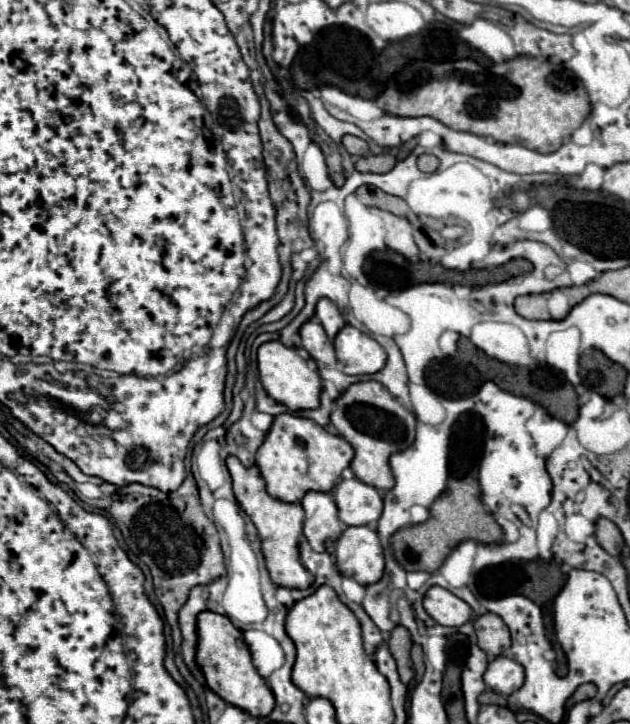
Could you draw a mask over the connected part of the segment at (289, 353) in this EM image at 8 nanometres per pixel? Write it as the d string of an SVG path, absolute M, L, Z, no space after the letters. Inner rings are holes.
M266 342L258 348L258 370L260 382L264 390L280 404L296 410L312 410L320 406L320 392L322 392L322 378L316 370L308 366L304 358L300 358L292 348L284 346L282 342Z

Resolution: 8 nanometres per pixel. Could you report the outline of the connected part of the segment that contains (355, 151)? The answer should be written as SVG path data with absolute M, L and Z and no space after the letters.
M344 136L344 138L342 138L342 144L344 144L344 148L346 148L352 156L368 156L368 154L370 154L368 144L366 144L362 138Z

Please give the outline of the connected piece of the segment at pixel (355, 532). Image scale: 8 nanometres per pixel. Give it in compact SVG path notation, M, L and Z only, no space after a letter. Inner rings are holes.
M348 526L336 544L336 566L342 576L362 586L376 584L384 574L384 554L378 534L368 526Z

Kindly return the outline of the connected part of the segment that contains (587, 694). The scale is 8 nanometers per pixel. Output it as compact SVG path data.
M582 684L576 688L574 696L570 698L570 704L576 704L576 702L582 702L582 700L588 700L588 698L594 698L596 696L596 686L594 684Z

